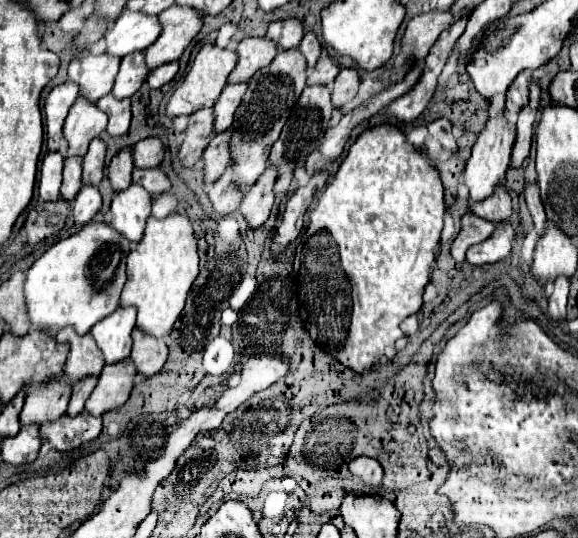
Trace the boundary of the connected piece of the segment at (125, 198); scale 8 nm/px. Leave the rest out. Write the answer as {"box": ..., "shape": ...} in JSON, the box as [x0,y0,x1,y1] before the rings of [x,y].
{"box":[111,185,151,243],"shape":[[[129,185],[123,193],[117,193],[111,203],[111,227],[127,237],[131,243],[139,243],[145,233],[145,221],[151,215],[151,195],[141,185]]]}

